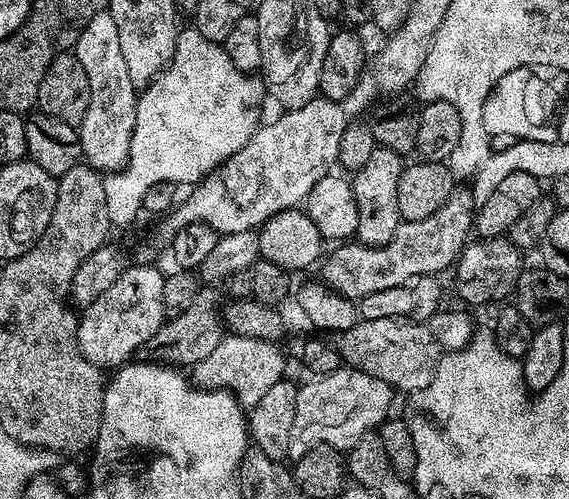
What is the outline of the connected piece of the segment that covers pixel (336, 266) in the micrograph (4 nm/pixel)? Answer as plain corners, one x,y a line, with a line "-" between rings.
453,190
452,196
438,209
438,213
430,213
430,217
422,217
422,221
401,222
399,229
386,241
386,245
381,247
371,247
359,241
344,241
332,252
327,252
324,263
324,277
322,283
337,294
343,295
347,299
358,301
362,297
370,297
370,293
379,293
382,289
394,289
394,285
402,285
411,279
417,279
423,275
439,276
440,271
444,271
453,266
460,257
460,252
464,250
469,242
470,232
474,227
474,195
471,190

